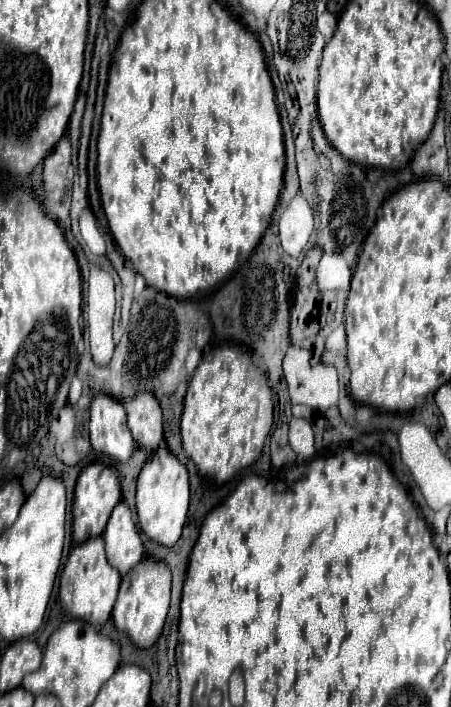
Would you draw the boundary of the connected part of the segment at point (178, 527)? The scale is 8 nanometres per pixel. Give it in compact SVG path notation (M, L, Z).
M160 445L156 451L152 451L150 459L144 463L140 475L138 475L138 487L136 487L136 509L138 509L138 521L140 529L156 543L172 547L182 533L182 527L186 523L188 513L188 471L178 461L178 457L166 447Z

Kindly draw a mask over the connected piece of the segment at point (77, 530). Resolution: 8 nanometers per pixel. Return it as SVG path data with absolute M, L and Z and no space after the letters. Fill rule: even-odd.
M90 463L86 465L76 481L76 491L74 491L74 505L72 505L72 515L74 515L74 523L72 523L72 537L76 543L82 543L90 537L102 535L106 521L112 513L112 509L116 507L116 503L122 499L122 491L120 491L120 473L116 467L112 465L102 465L102 463Z

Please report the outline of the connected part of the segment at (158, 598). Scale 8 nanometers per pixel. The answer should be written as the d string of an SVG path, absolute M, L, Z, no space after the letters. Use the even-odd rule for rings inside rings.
M146 555L142 563L138 563L134 571L130 571L130 575L122 577L112 619L120 631L126 631L130 635L134 645L150 647L162 633L168 605L170 605L170 567L164 561Z

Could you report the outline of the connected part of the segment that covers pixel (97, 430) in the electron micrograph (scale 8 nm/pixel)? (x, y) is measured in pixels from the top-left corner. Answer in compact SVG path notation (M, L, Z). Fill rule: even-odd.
M94 397L90 403L90 443L96 451L118 461L128 461L136 443L126 427L124 405L118 399Z

